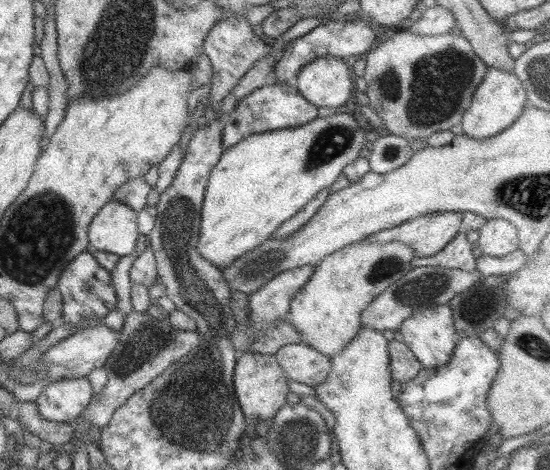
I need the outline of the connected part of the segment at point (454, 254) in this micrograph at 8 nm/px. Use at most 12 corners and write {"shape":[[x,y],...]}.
{"shape":[[460,231],[435,255],[414,256],[413,267],[475,269],[472,247]]}

